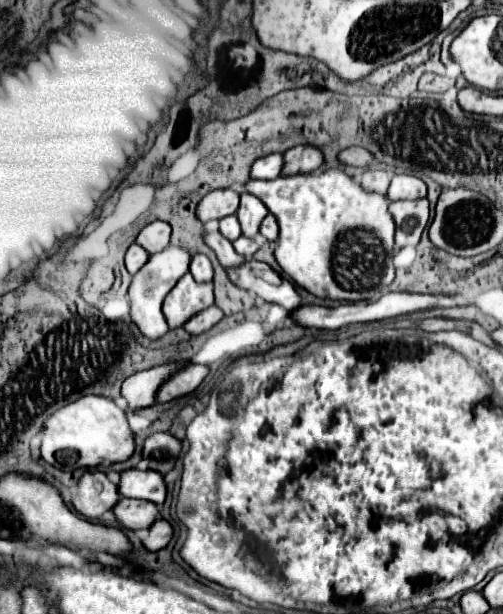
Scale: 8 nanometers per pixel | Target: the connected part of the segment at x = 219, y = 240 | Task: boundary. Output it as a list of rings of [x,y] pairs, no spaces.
[[[206,229],[204,231],[204,243],[216,253],[218,261],[222,267],[232,267],[232,265],[240,265],[240,261],[244,261],[234,249],[232,249],[232,243],[222,237],[216,229]]]

